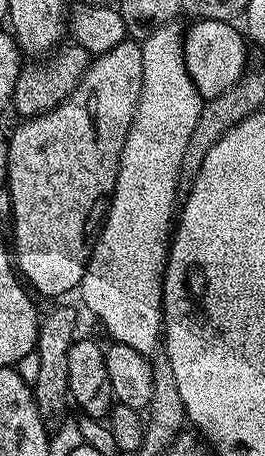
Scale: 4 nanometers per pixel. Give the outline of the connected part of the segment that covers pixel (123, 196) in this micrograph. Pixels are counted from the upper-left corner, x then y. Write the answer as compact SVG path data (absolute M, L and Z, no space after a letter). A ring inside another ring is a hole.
M176 22L163 25L141 43L141 100L125 138L113 198L79 288L84 310L105 326L108 338L147 356L158 350L163 339L161 287L169 258L171 224L179 207L177 182L187 141L195 133L195 121L199 121L203 106L187 73L183 31L177 27Z

